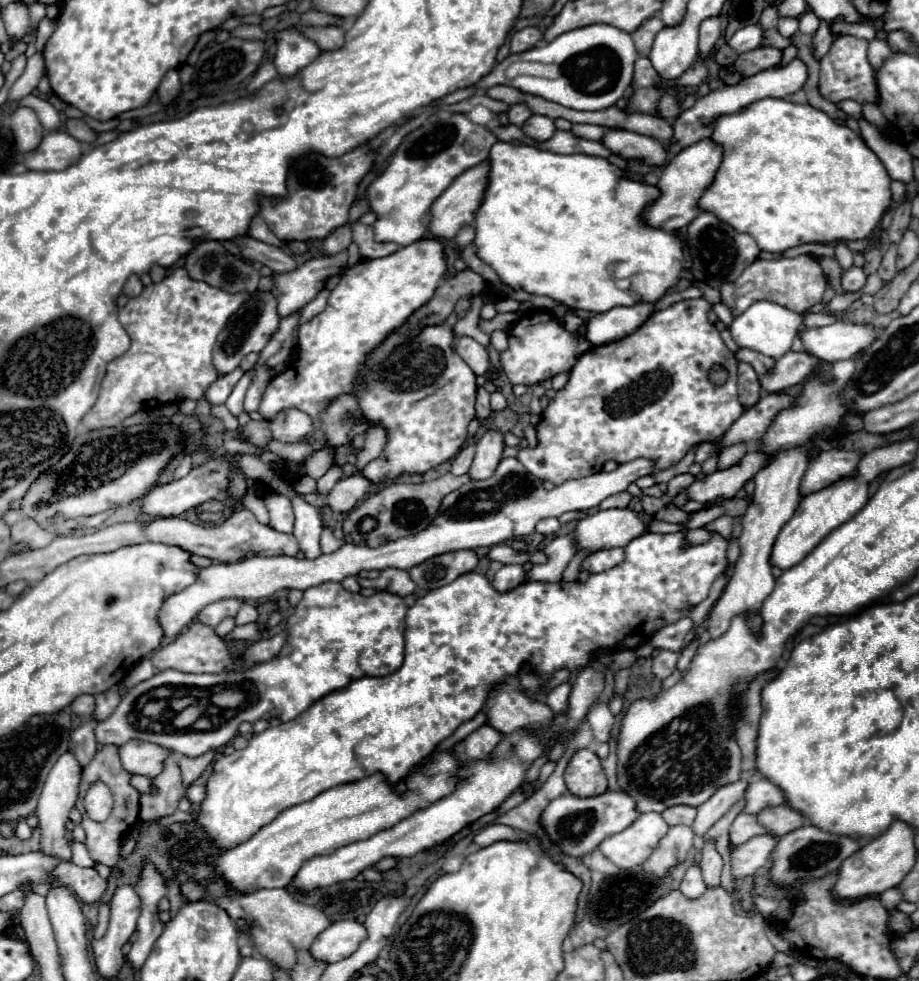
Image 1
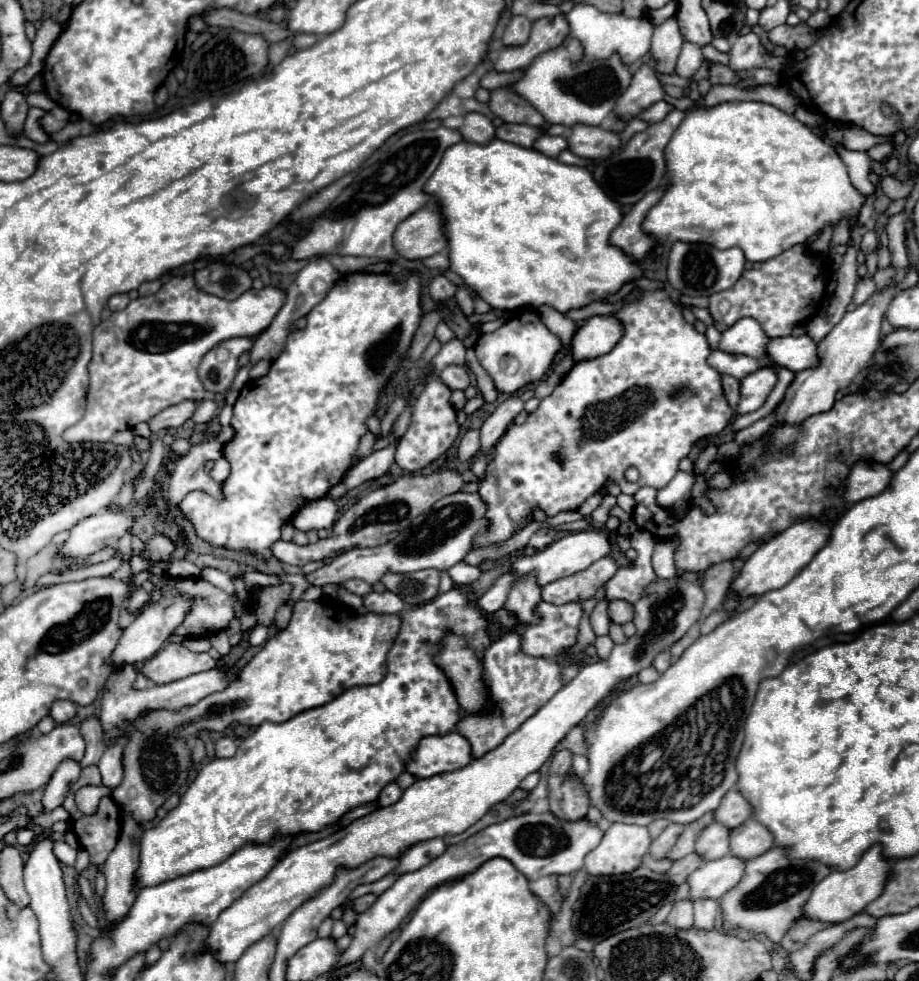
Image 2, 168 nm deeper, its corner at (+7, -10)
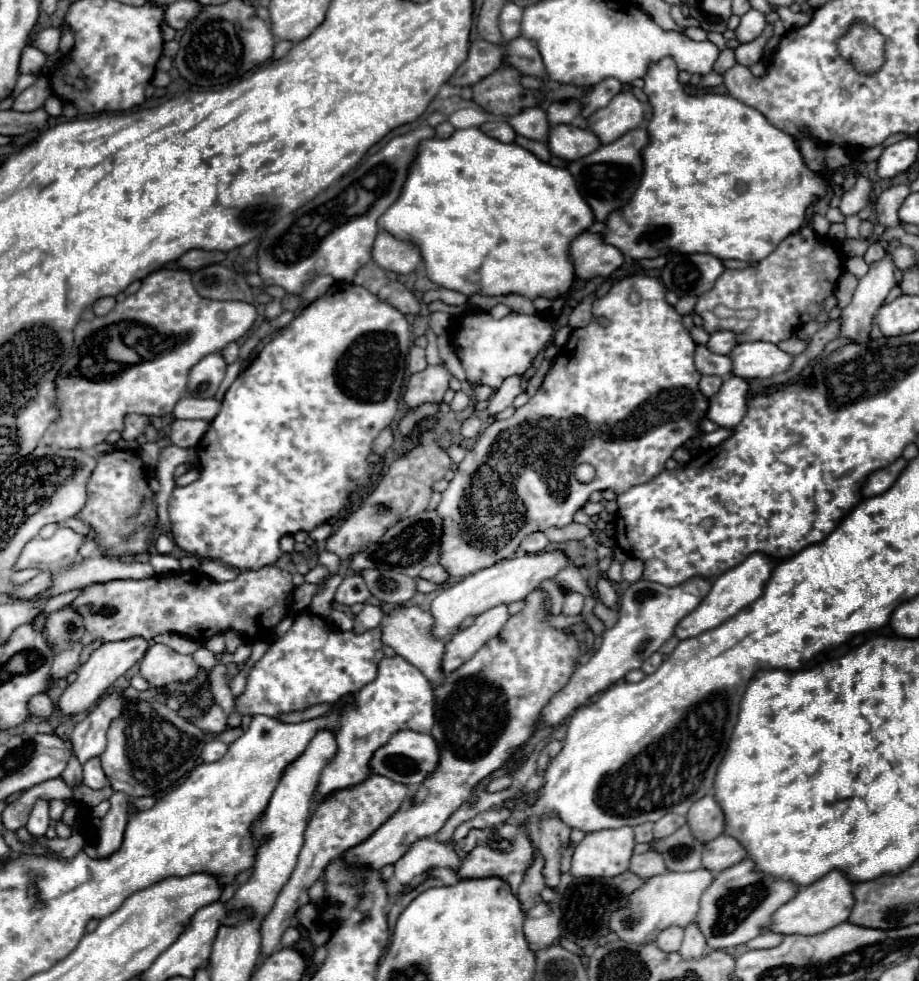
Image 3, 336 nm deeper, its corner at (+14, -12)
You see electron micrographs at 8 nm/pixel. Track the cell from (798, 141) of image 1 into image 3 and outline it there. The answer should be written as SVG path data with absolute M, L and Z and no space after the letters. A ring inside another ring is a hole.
M666 56L656 64L650 64L648 74L644 76L644 94L648 96L648 104L652 108L652 118L646 124L646 132L648 132L648 144L642 148L642 162L644 162L644 172L638 184L638 190L632 194L630 202L626 206L622 206L622 210L614 210L608 214L606 220L606 228L602 230L602 240L614 248L618 248L624 258L630 260L642 260L642 258L658 258L666 252L680 252L680 254L712 254L720 260L726 258L736 258L736 260L748 260L748 262L758 262L762 258L766 258L786 236L794 234L800 230L800 226L804 224L806 218L806 208L818 198L824 196L826 192L826 184L824 180L806 168L800 150L796 148L796 142L792 136L788 136L786 132L778 130L776 126L772 126L758 110L754 110L752 106L746 106L742 102L738 102L736 98L732 98L730 94L700 94L700 96L690 96L684 92L682 82L678 80L678 68L676 62Z

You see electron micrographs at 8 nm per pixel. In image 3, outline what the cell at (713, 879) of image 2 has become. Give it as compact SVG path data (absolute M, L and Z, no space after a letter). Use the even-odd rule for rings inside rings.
M698 868L694 872L664 872L650 876L638 890L634 890L634 894L630 894L626 906L610 914L610 932L614 932L622 942L646 944L654 942L654 938L670 926L688 926L690 922L694 922L698 912L698 900L712 880L712 872L704 868Z

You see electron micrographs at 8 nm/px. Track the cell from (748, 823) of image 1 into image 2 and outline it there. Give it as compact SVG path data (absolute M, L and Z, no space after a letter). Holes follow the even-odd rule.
M709 824L697 838L695 852L699 852L705 860L717 860L729 854L729 828L723 824Z

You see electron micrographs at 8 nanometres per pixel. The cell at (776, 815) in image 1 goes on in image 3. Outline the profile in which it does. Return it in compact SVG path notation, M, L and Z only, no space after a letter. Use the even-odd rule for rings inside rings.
M722 834L714 838L714 842L706 844L706 850L702 852L702 868L716 874L738 864L744 858L746 858L746 850L734 838Z

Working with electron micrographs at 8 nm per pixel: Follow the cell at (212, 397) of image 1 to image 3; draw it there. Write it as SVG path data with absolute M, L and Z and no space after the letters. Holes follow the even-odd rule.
M128 414L124 418L124 430L122 430L122 438L124 440L134 440L138 438L144 428L150 424L150 418L148 416L140 416L140 414Z

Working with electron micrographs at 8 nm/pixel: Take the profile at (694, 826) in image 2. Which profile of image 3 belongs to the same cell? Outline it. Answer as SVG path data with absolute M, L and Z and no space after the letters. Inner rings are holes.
M648 850L648 852L644 852L644 854L634 854L634 856L630 858L628 870L630 870L632 874L638 874L640 878L650 878L650 876L654 876L654 874L666 872L666 866L664 866L664 860L662 860L662 856L660 856L658 852Z

